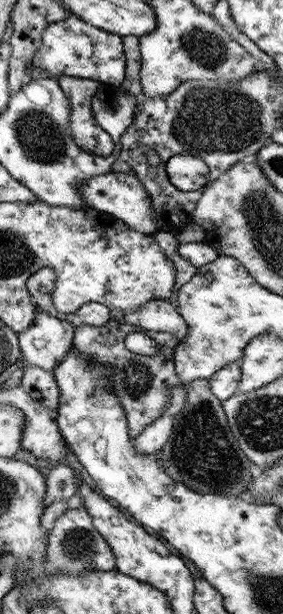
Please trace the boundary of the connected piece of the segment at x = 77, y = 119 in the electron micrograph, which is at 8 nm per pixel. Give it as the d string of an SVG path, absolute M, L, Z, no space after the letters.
M74 76L54 77L59 80L60 87L68 97L71 127L75 144L84 151L92 151L96 156L108 156L115 147L109 133L101 129L92 115L92 101L102 88L102 83L93 79Z

